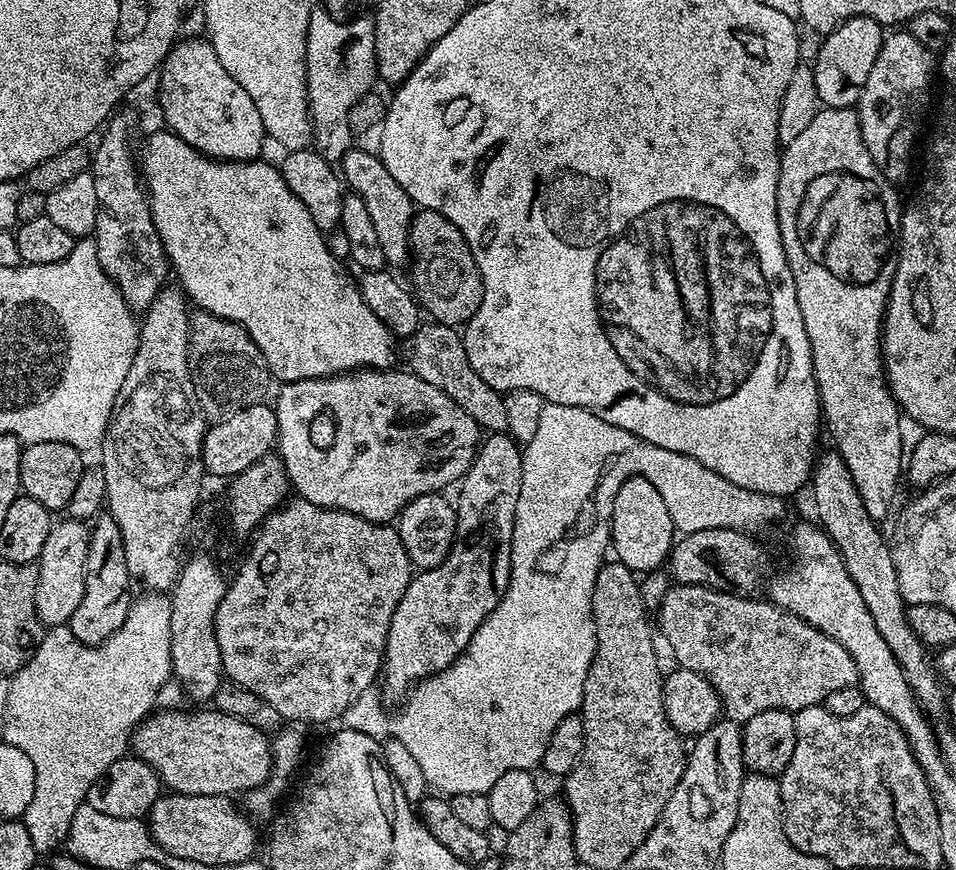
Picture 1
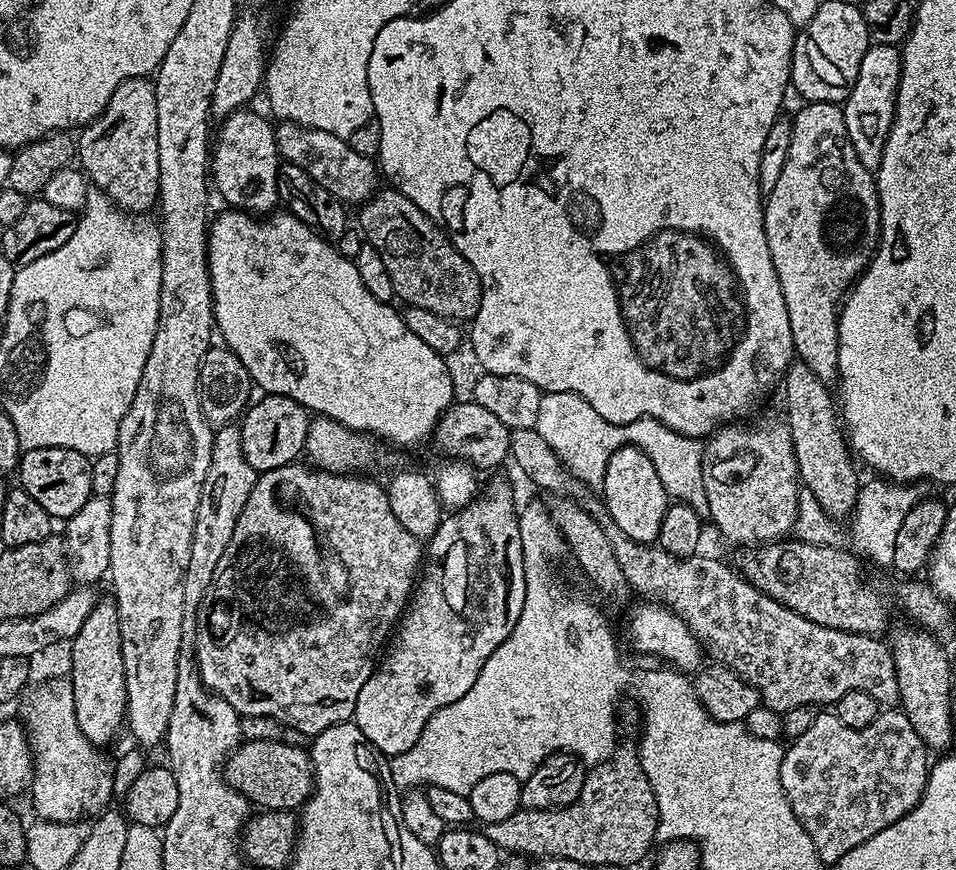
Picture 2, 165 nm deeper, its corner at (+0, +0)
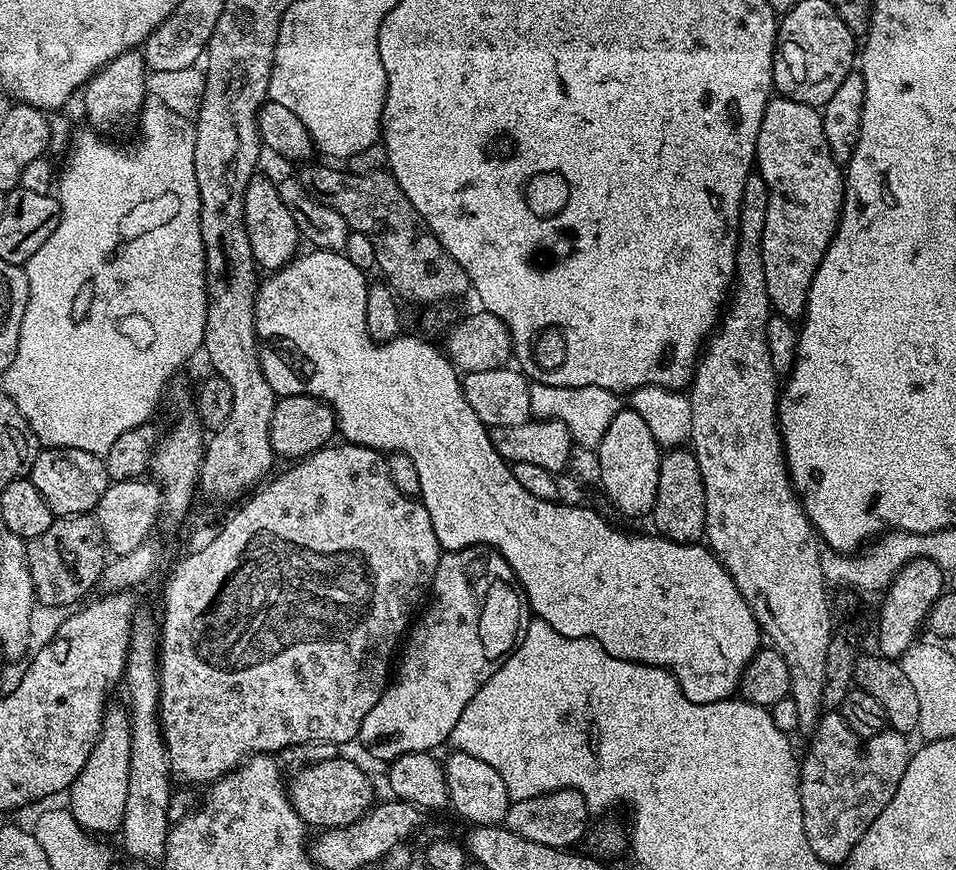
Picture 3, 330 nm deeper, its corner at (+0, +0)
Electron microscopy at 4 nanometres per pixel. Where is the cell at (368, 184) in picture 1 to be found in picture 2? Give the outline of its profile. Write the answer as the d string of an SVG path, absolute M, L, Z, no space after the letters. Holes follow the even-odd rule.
M280 122L275 125L276 145L281 157L294 166L302 166L318 186L330 190L334 198L344 201L345 205L363 205L372 199L377 191L378 164L373 157L358 154L342 136L335 136L326 130L304 128L301 124Z

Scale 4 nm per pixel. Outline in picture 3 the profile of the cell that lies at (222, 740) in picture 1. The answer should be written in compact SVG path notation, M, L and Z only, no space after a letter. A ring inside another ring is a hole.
M343 758L306 766L287 781L286 787L294 810L312 830L345 828L350 822L358 822L374 806L371 778L354 761Z

